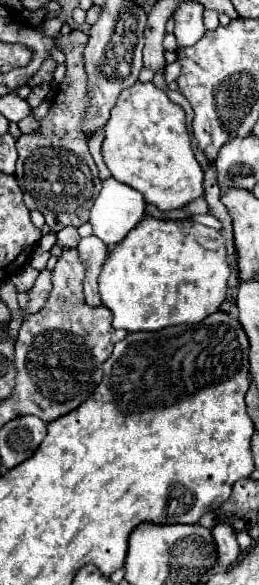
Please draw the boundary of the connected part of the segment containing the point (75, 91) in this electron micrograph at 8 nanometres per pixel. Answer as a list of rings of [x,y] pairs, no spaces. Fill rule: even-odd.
[[[72,30],[68,38],[62,40],[62,52],[66,54],[66,76],[54,98],[50,112],[42,118],[42,130],[34,134],[22,134],[16,140],[18,162],[16,180],[24,194],[24,204],[28,210],[40,210],[46,224],[60,232],[64,226],[82,226],[90,218],[90,206],[102,188],[98,168],[88,150],[88,138],[82,134],[82,118],[86,116],[86,106],[90,98],[86,94],[86,70],[82,62],[82,50],[86,48],[86,38],[82,30]]]

